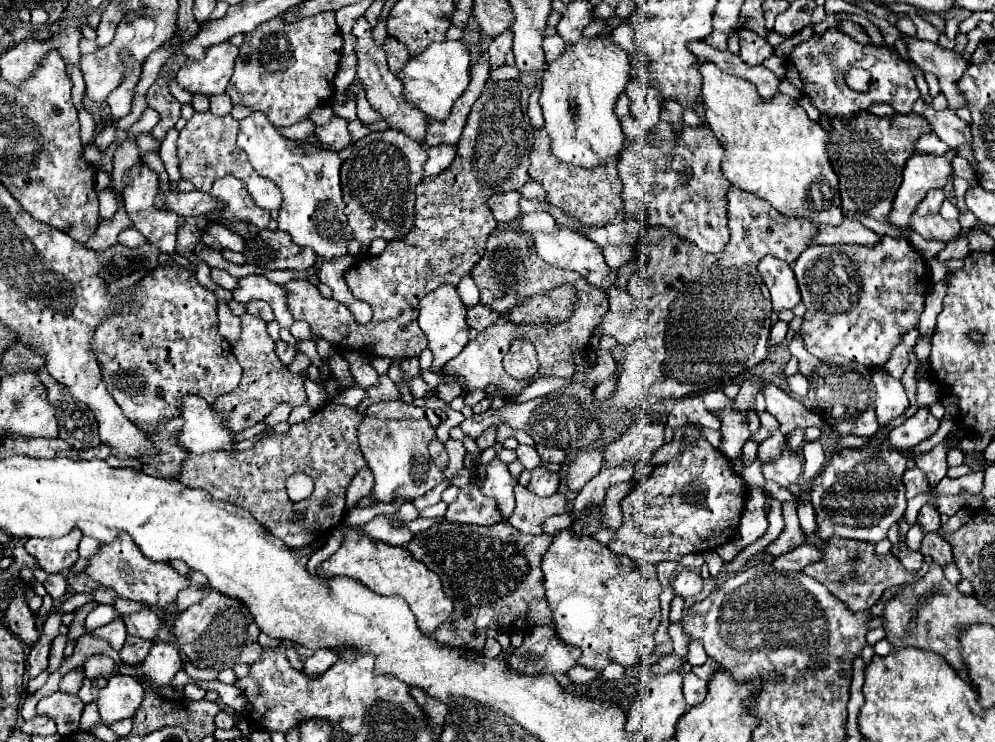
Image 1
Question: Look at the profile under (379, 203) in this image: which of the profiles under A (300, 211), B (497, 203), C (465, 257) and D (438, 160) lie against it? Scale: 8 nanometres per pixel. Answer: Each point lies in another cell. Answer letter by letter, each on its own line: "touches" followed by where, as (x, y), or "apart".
A: touches (344, 202)
B: apart
C: touches (414, 212)
D: touches (425, 162)

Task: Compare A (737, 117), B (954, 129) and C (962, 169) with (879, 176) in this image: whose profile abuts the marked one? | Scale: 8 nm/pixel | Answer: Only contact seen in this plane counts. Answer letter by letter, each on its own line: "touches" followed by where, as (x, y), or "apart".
A: touches (834, 171)
B: touches (924, 118)
C: apart

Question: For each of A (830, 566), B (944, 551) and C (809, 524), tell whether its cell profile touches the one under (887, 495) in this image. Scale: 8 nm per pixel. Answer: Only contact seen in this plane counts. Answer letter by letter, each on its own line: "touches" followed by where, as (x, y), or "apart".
A: touches (851, 538)
B: apart
C: touches (815, 516)

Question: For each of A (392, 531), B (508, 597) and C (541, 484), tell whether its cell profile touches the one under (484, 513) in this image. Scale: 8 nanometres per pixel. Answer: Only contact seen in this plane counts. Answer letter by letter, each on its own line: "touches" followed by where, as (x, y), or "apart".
A: apart
B: touches (474, 524)
C: apart

